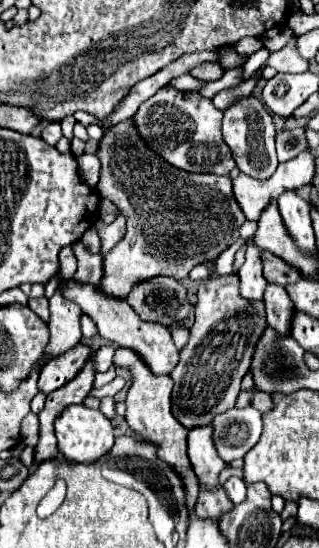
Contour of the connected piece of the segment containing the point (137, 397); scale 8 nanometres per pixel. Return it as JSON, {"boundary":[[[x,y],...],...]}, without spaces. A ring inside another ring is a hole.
{"boundary":[[[118,348],[116,350],[116,356],[114,356],[114,364],[118,366],[124,366],[130,370],[132,374],[132,384],[128,388],[128,394],[126,394],[126,422],[130,424],[130,428],[142,438],[142,440],[148,440],[148,442],[156,442],[160,446],[158,450],[158,456],[166,462],[170,462],[178,474],[182,476],[184,480],[184,486],[186,486],[186,492],[188,492],[188,506],[192,508],[194,502],[196,502],[196,496],[198,496],[198,478],[192,470],[192,464],[188,460],[188,454],[186,454],[186,428],[172,416],[172,386],[174,386],[174,380],[168,376],[168,374],[154,374],[150,370],[150,366],[142,360],[142,356],[138,356],[138,352],[132,352],[130,348]]]}

